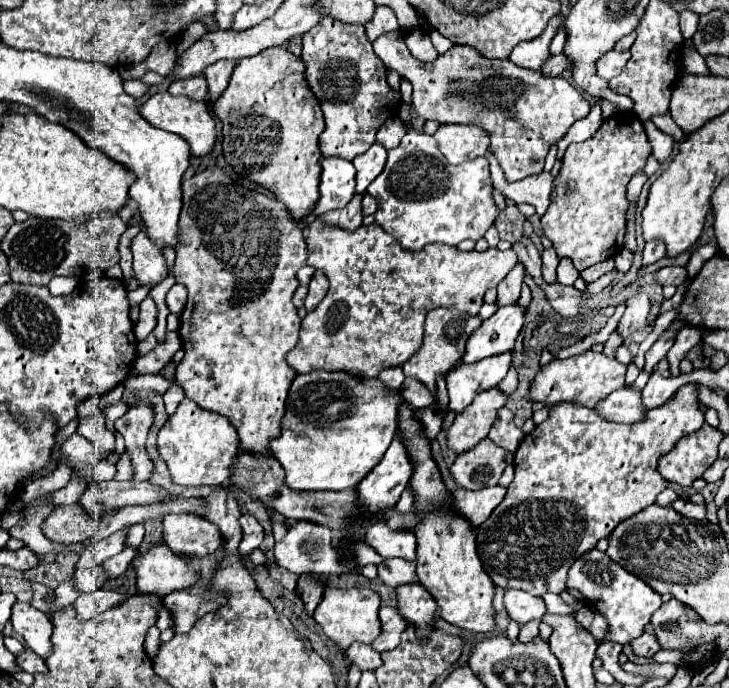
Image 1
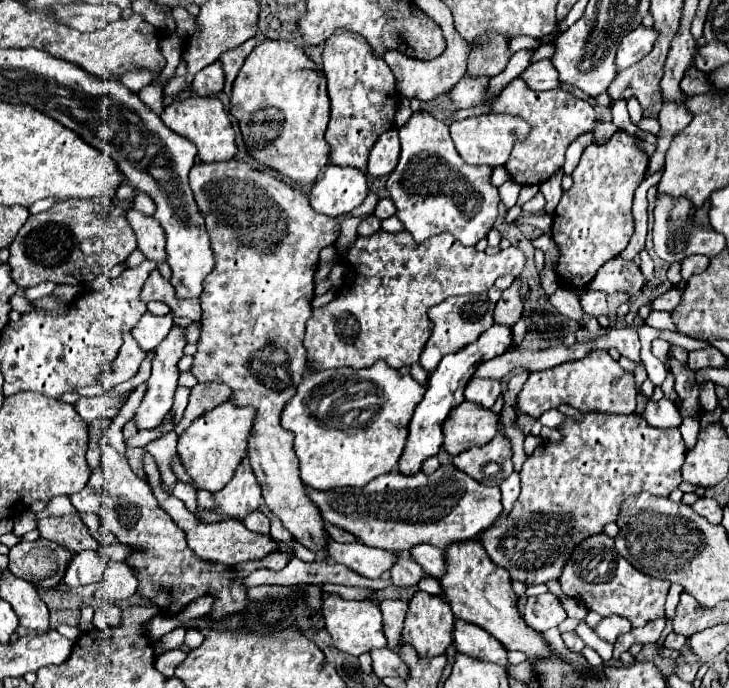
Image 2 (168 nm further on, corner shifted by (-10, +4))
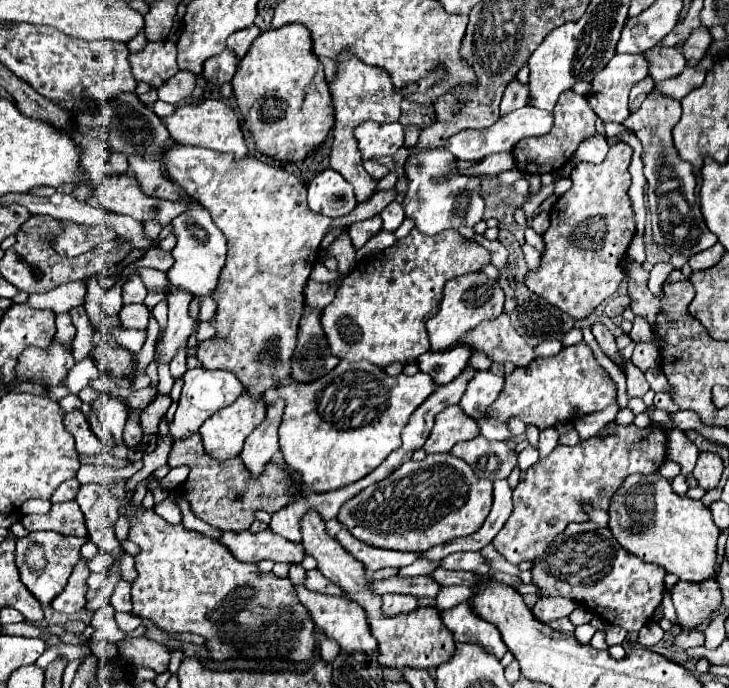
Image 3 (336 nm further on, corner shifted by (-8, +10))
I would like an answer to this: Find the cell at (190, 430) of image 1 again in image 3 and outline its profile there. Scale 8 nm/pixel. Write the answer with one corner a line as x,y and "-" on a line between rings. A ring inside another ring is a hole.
241,394
231,406
221,408
199,428
205,452
215,460
239,456
245,438
265,420
265,412
265,404
257,404

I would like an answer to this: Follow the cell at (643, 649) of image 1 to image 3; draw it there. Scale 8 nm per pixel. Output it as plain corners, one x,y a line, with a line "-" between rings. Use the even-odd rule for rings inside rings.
689,630
689,632
681,632
673,638
673,644
677,644
677,648
693,648
693,646
703,646
703,634
699,630

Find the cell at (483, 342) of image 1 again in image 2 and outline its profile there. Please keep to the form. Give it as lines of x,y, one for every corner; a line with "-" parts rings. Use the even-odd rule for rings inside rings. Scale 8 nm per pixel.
493,324
489,330
485,330
479,336
479,340
475,340
471,346
465,346
463,350
455,354
447,354
447,358
443,358
443,362
439,362
439,366
433,372
429,372
429,384
425,388
425,398
419,402
413,414
413,420
409,424
409,438
405,444
405,452
399,460
401,474
407,474
407,476
417,474
421,470
421,462
439,452
441,442
443,442
443,422
449,416
449,412
465,400
463,390
469,378
473,376
473,372
477,370
477,366
495,356
505,354
509,348
511,348
511,328

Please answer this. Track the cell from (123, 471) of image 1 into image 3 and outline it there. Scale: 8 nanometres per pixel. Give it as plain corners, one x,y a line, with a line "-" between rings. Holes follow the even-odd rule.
185,348
181,350
181,352
177,352
177,356
173,358
173,362
171,362
171,376
175,378
175,380
179,380
183,374
185,374

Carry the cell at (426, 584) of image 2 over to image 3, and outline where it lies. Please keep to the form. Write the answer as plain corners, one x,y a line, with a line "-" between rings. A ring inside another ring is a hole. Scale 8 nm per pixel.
443,586
435,598
435,604
439,610
447,610
451,606
457,606
457,604
469,600
471,594
473,594
473,590
467,586

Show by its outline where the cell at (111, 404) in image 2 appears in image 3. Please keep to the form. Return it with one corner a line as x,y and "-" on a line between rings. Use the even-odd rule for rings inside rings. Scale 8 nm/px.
69,394
69,396
61,398
61,400
59,400
59,404
61,404
61,406
65,406
65,410
67,410
67,412
73,412
73,410
81,410
83,400
81,400
77,394

